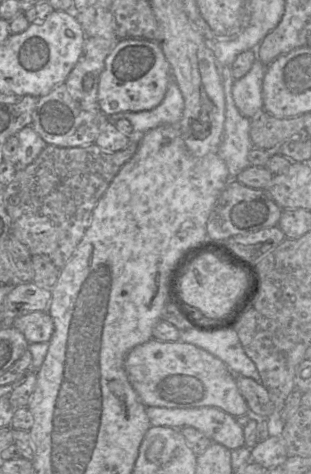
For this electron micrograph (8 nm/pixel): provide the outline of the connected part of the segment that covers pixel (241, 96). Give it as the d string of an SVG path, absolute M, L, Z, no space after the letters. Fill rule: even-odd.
M256 59L243 77L235 80L232 97L239 112L251 119L264 110L262 84L267 65Z

